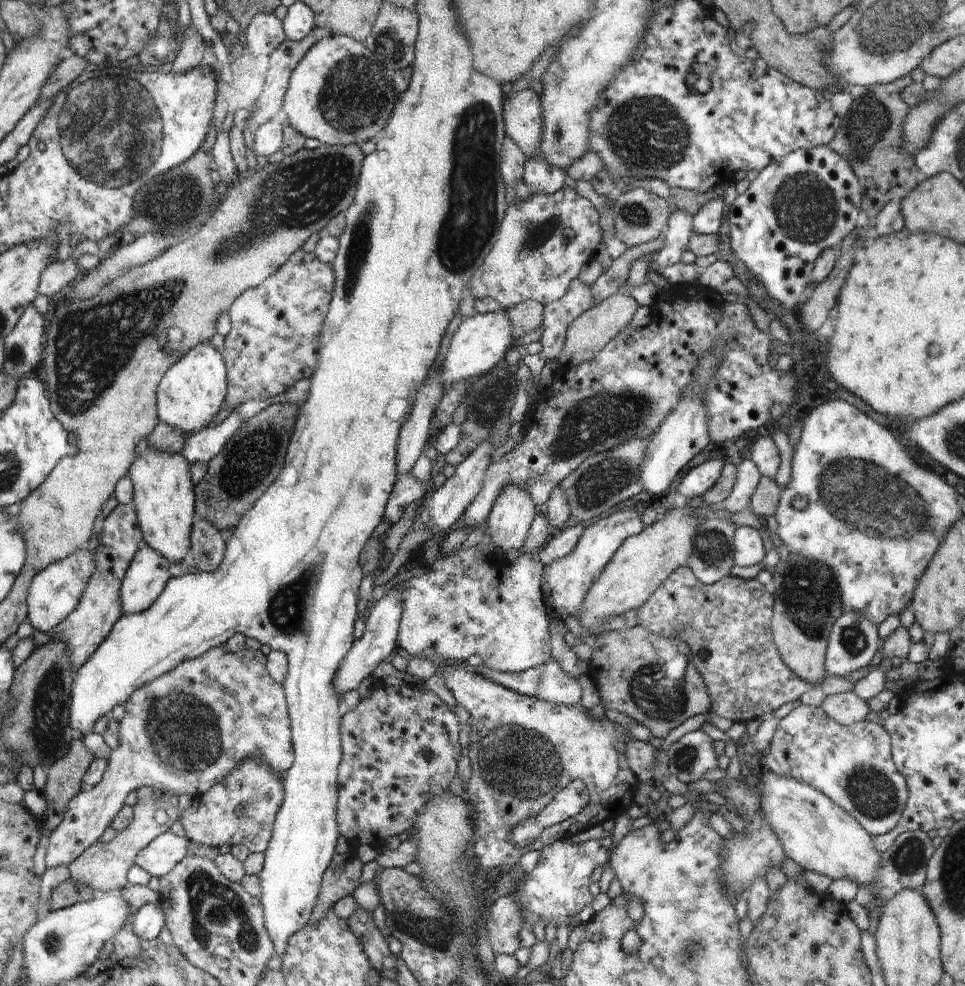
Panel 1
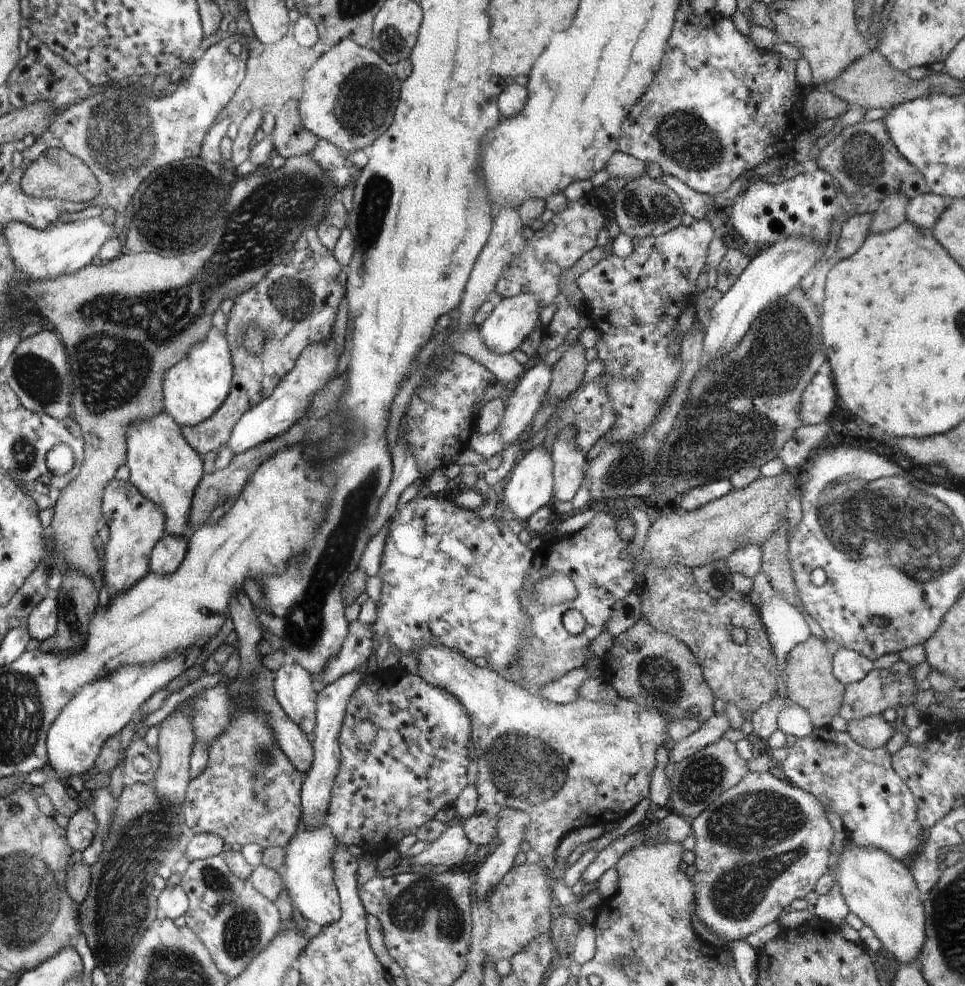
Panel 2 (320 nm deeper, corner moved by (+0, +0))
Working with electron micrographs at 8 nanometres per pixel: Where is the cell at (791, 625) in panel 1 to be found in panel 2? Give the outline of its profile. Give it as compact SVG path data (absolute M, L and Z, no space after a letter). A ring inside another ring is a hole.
M811 636L806 642L797 644L788 653L785 668L786 698L804 708L816 728L831 724L833 718L839 714L845 693L845 685L833 675L833 655L828 650L827 643L827 640Z

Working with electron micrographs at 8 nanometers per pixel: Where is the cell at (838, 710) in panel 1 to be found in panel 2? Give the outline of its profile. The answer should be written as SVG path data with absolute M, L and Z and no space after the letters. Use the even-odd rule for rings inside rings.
M880 715L850 721L847 723L847 730L854 742L867 749L886 746L896 731Z

